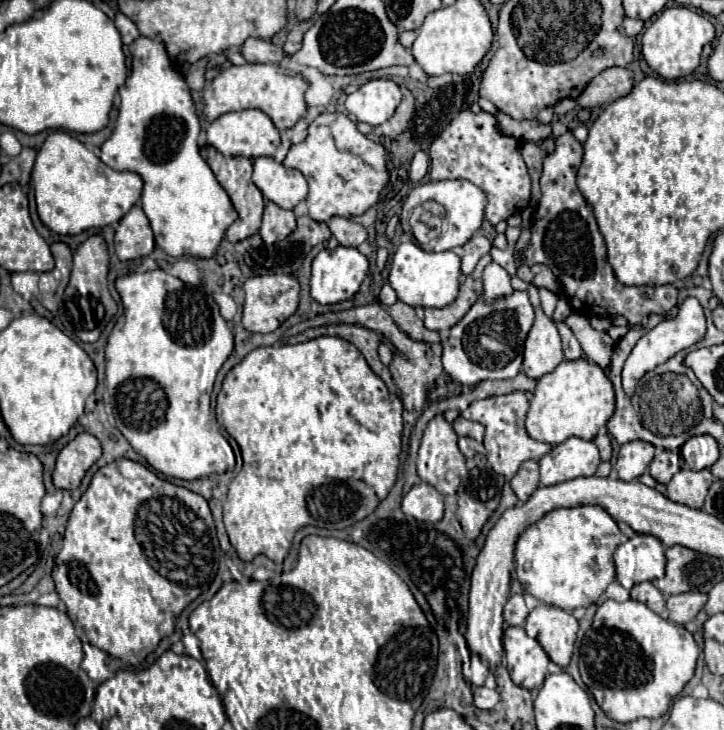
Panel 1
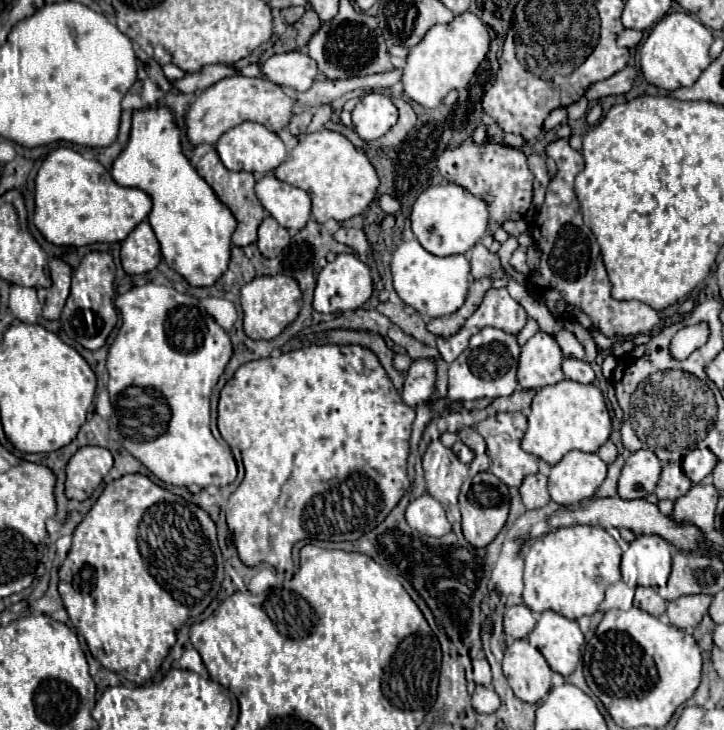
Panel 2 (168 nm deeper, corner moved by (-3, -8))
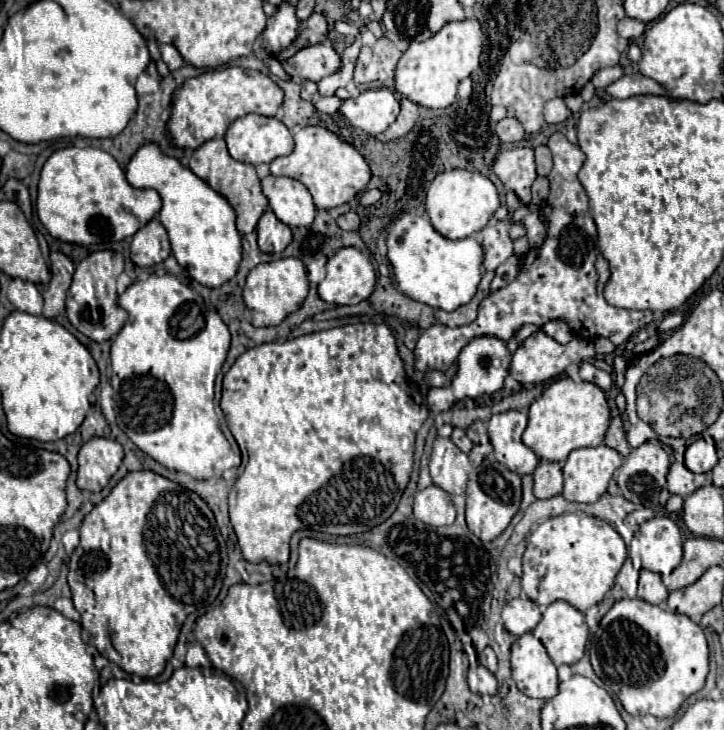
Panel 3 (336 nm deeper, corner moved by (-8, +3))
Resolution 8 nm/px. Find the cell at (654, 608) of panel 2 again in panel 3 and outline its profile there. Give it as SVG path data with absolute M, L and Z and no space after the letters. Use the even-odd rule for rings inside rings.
M641 570L639 576L639 590L637 596L649 604L661 604L663 600L667 600L669 590L665 588L663 580L659 574L649 572L649 570Z

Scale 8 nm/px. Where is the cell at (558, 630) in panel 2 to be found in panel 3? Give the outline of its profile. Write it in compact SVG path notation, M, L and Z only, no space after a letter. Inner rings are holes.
M559 600L547 606L533 634L547 648L547 654L553 664L561 666L575 664L577 660L581 660L589 630L585 624L585 614L573 608L569 602Z

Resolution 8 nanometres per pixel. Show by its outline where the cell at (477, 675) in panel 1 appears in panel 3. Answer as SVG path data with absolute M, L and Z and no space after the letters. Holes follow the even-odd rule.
M485 648L485 650L483 650L483 654L479 656L479 662L481 662L485 668L489 668L491 672L497 670L497 656L495 656L495 652L493 652L491 648Z

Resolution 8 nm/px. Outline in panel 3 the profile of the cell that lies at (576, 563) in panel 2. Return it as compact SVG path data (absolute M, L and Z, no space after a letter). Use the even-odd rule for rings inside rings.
M561 514L541 522L529 536L523 552L521 586L529 600L539 606L549 606L555 600L565 600L585 612L599 604L615 584L615 576L627 558L627 548L617 530L587 514Z

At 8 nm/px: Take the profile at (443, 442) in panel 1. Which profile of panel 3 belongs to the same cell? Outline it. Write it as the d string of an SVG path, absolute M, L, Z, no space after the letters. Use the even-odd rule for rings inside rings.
M437 438L429 462L433 484L449 494L465 494L469 472L473 470L467 454L463 454L449 438Z

